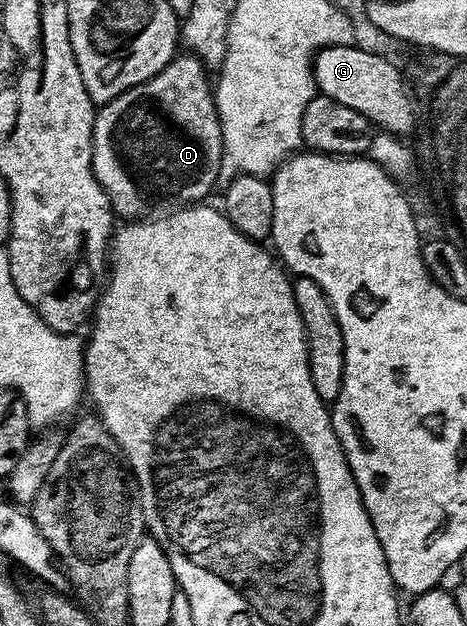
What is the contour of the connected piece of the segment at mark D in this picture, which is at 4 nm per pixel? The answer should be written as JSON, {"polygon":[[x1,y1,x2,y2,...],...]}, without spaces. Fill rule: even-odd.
{"polygon":[[188,52,178,53,168,64,160,70,151,80,147,80,138,86,132,86,127,92,115,96,110,102,104,103,93,115,93,151,91,152,91,164,95,172,95,180,107,192,107,196,113,205,114,215,121,220,145,220,154,213,153,206,161,206,165,201,170,202,170,207,180,208,190,204,200,203,213,190,213,185,218,185,221,176,221,157,223,156,223,132,221,121,217,115,217,99,211,78,208,78,207,67,194,58]]}

